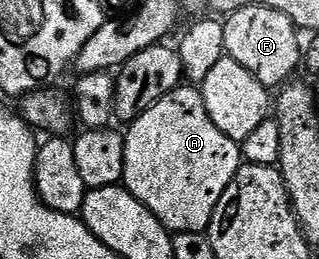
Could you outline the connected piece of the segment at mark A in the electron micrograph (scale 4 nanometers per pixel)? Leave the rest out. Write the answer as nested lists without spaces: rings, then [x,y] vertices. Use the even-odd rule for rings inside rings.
[[[195,86],[174,88],[165,98],[161,98],[149,110],[140,112],[137,119],[130,121],[126,129],[125,170],[122,187],[129,189],[152,214],[172,233],[206,232],[225,186],[233,182],[241,163],[240,141],[229,138],[213,126],[209,110],[203,105],[203,93]]]

